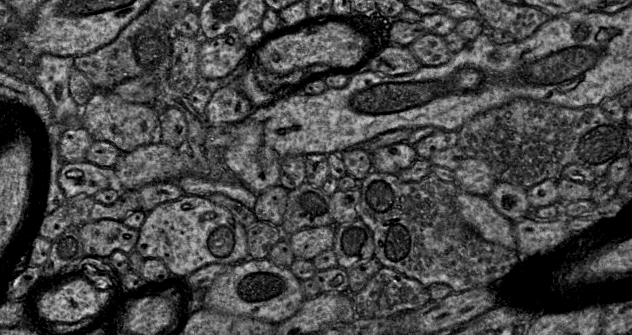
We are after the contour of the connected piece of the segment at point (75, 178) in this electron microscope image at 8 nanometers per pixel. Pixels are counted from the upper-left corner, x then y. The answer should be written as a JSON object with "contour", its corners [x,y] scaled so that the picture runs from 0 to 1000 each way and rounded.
{"contour":[[[103,487],[92,519],[92,546],[104,594],[127,579],[147,585],[158,567],[187,558],[179,501],[161,501],[147,487]]]}

